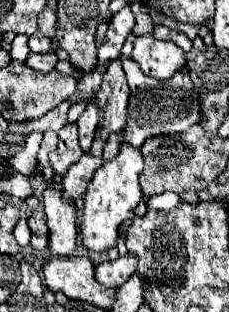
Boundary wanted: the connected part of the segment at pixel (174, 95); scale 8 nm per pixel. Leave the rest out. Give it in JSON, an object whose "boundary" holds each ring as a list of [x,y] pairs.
{"boundary":[[[120,56],[124,64],[124,72],[130,86],[130,102],[128,102],[128,120],[122,128],[122,138],[130,142],[130,146],[142,148],[146,138],[162,136],[162,134],[178,134],[184,128],[192,126],[200,118],[200,106],[198,106],[198,92],[194,90],[194,84],[190,82],[188,72],[178,72],[170,80],[156,80],[142,74],[140,66],[134,64],[132,58]]]}

